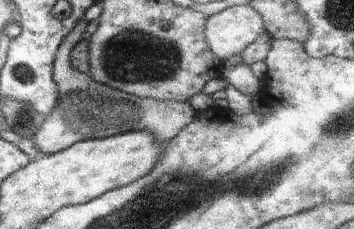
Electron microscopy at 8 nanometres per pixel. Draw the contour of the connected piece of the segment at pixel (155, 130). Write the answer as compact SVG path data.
M81 19L73 27L73 31L63 39L57 50L53 79L58 83L59 101L55 109L46 115L43 125L35 131L31 138L33 145L45 154L53 154L67 149L70 145L83 140L99 139L115 134L137 129L147 129L155 137L155 141L165 143L173 137L177 137L183 127L187 127L196 110L189 102L173 102L171 100L159 101L155 98L143 98L129 95L125 92L113 89L113 87L97 83L91 76L77 71L71 63L71 52L75 44L86 37L87 21Z

